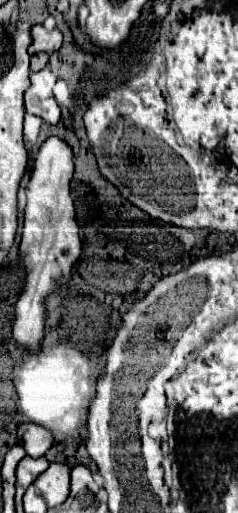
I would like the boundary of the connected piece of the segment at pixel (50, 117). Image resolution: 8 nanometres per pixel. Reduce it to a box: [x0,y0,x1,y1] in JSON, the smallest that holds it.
[25,67,61,125]

